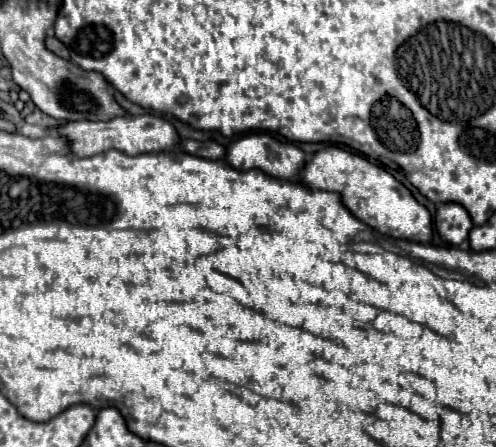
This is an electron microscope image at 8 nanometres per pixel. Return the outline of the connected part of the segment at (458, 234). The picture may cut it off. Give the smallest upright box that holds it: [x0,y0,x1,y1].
[434,202,472,246]

